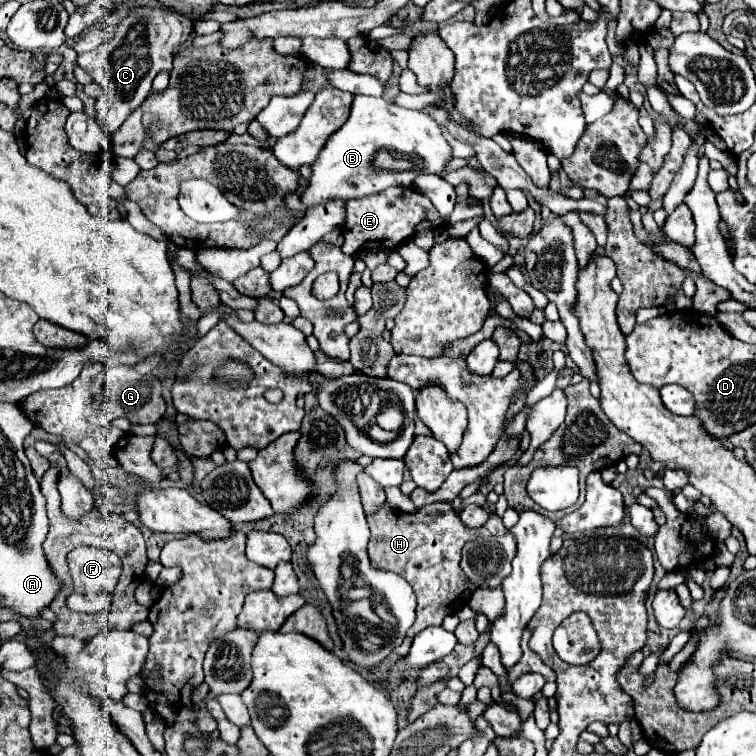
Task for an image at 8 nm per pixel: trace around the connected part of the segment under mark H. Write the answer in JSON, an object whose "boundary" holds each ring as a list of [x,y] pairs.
{"boundary":[[[383,503],[375,513],[367,516],[367,522],[371,532],[368,544],[371,563],[405,577],[417,595],[417,619],[407,631],[403,645],[395,649],[395,653],[403,657],[409,653],[411,641],[419,631],[429,625],[441,625],[447,615],[463,609],[475,591],[475,585],[467,581],[467,575],[463,575],[463,569],[459,567],[463,545],[479,537],[507,533],[501,517],[495,513],[489,517],[485,527],[469,531],[449,503],[431,503],[413,513],[403,513],[393,509],[389,503]]]}

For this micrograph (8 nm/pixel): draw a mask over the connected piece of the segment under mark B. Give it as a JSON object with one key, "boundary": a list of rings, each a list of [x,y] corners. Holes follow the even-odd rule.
{"boundary":[[[355,95],[347,123],[329,137],[327,145],[319,153],[319,159],[313,163],[313,177],[301,199],[305,207],[313,207],[317,203],[327,203],[333,197],[357,199],[371,193],[379,193],[381,189],[393,185],[409,187],[415,175],[421,173],[441,175],[441,171],[447,167],[451,159],[453,159],[451,145],[443,137],[441,127],[425,111],[403,109],[381,97]],[[379,151],[405,157],[411,163],[411,169],[401,171],[399,165],[397,167],[373,165]]]}

